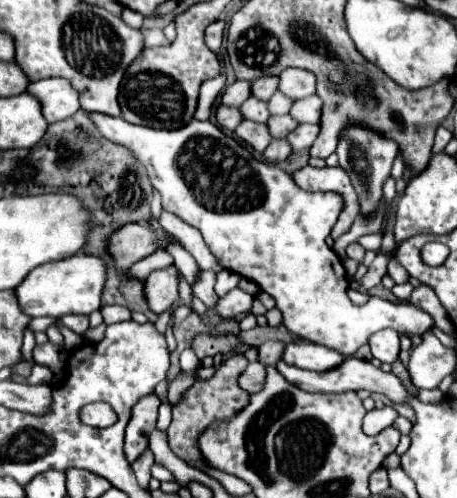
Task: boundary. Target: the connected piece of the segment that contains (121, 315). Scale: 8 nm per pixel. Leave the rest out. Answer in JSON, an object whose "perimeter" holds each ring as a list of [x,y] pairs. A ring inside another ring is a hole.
{"perimeter":[[[117,304],[103,306],[101,308],[101,314],[103,314],[103,322],[107,326],[117,324],[117,322],[125,322],[125,320],[131,320],[131,312],[127,308],[123,308],[123,306],[117,306]]]}

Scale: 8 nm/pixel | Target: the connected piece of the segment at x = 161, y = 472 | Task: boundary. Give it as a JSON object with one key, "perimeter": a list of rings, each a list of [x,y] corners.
{"perimeter":[[[153,464],[153,468],[151,468],[151,476],[157,478],[159,482],[175,482],[173,474],[171,474],[163,464]]]}

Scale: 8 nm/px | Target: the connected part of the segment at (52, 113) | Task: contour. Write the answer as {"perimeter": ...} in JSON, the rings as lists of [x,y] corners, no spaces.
{"perimeter":[[[45,78],[31,82],[27,92],[39,98],[47,122],[67,120],[81,108],[77,90],[65,78]]]}

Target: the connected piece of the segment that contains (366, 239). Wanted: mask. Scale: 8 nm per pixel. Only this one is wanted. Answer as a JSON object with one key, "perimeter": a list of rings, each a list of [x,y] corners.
{"perimeter":[[[381,232],[364,235],[360,238],[360,244],[366,250],[377,251],[381,247],[383,234]]]}

